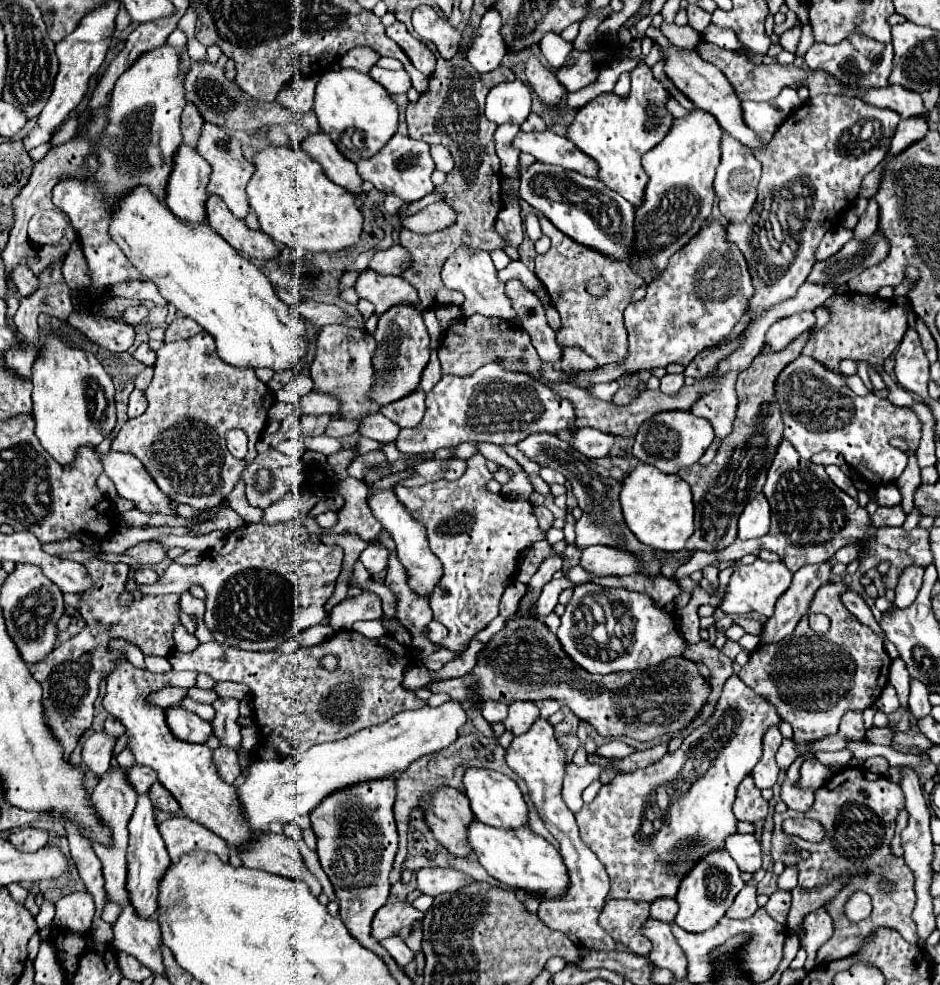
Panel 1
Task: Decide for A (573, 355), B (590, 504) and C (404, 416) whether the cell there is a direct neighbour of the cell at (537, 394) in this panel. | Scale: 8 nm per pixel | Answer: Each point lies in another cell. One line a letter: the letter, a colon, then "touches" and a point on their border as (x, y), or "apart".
A: apart
B: touches (535, 432)
C: touches (422, 417)

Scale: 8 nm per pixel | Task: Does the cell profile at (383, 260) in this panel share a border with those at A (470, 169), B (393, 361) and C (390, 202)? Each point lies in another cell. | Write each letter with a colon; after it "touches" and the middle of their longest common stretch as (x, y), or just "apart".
A: touches (411, 257)
B: apart
C: apart

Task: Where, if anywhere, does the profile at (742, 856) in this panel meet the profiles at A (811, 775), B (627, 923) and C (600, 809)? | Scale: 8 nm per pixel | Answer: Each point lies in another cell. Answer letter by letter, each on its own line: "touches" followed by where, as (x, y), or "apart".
A: apart
B: apart
C: touches (727, 838)

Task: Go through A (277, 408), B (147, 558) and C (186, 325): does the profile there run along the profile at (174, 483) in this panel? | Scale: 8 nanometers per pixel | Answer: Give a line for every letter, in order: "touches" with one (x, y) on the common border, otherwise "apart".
A: touches (268, 410)
B: apart
C: touches (185, 338)

